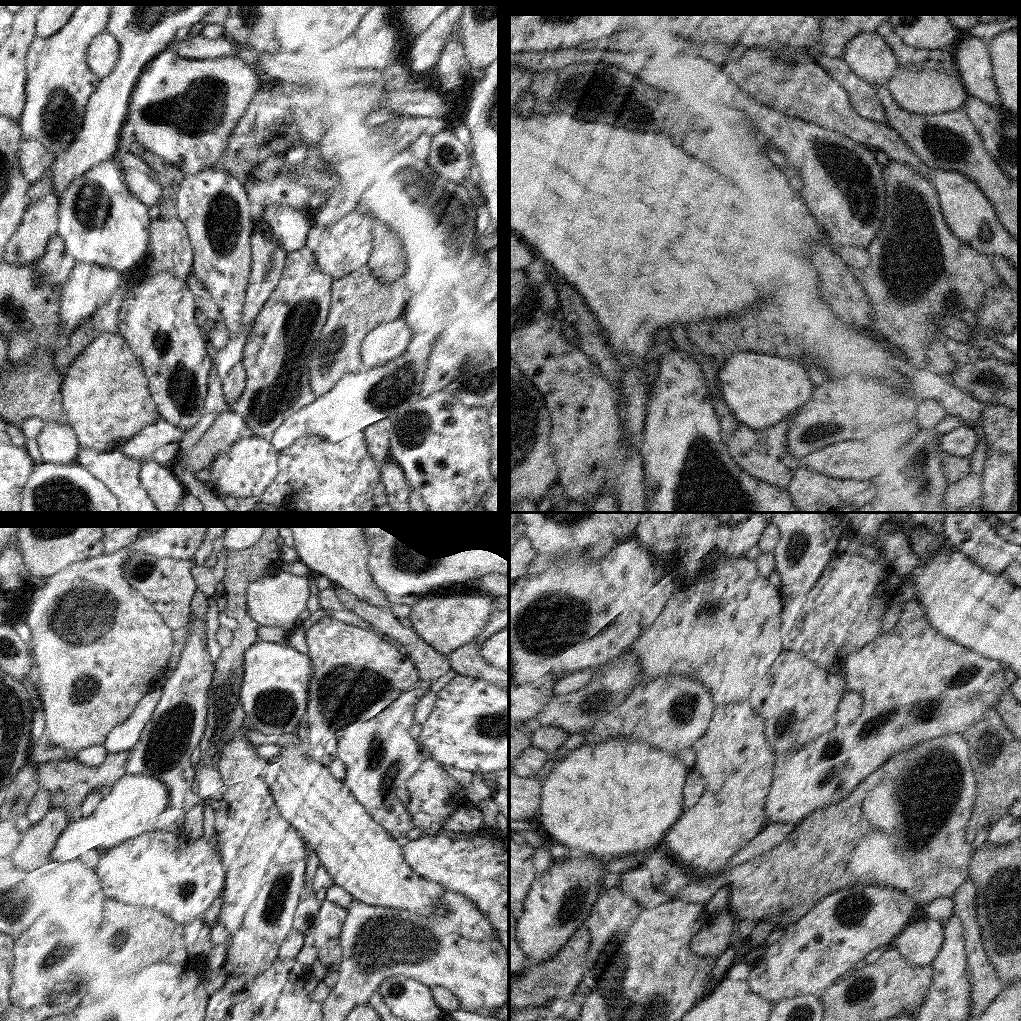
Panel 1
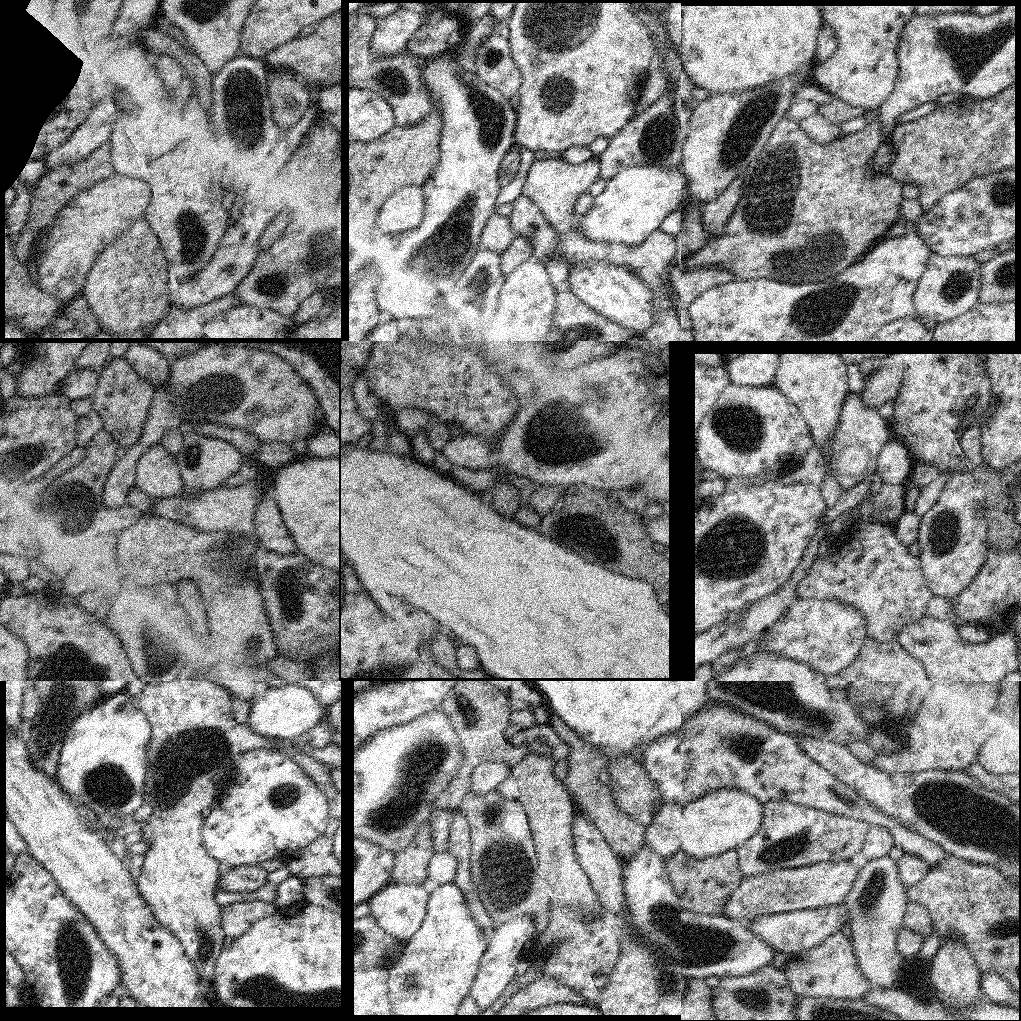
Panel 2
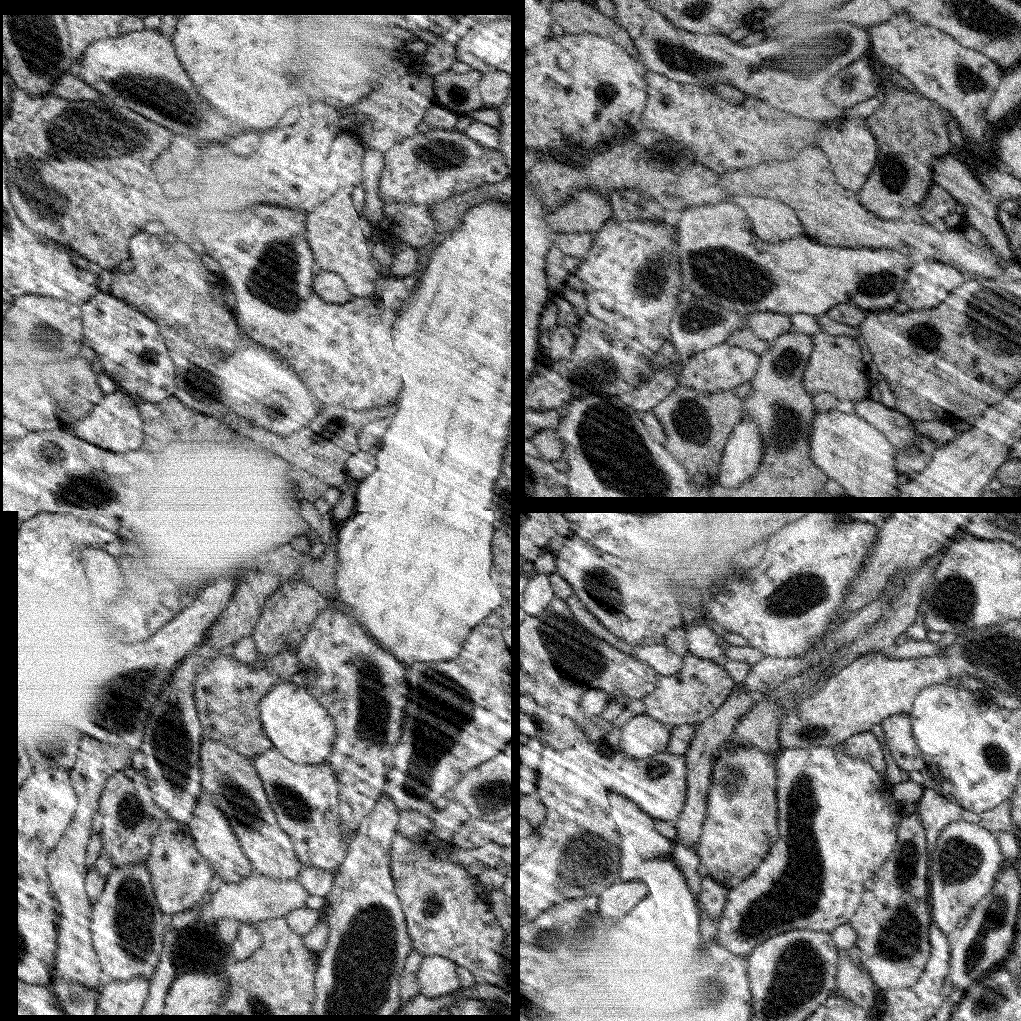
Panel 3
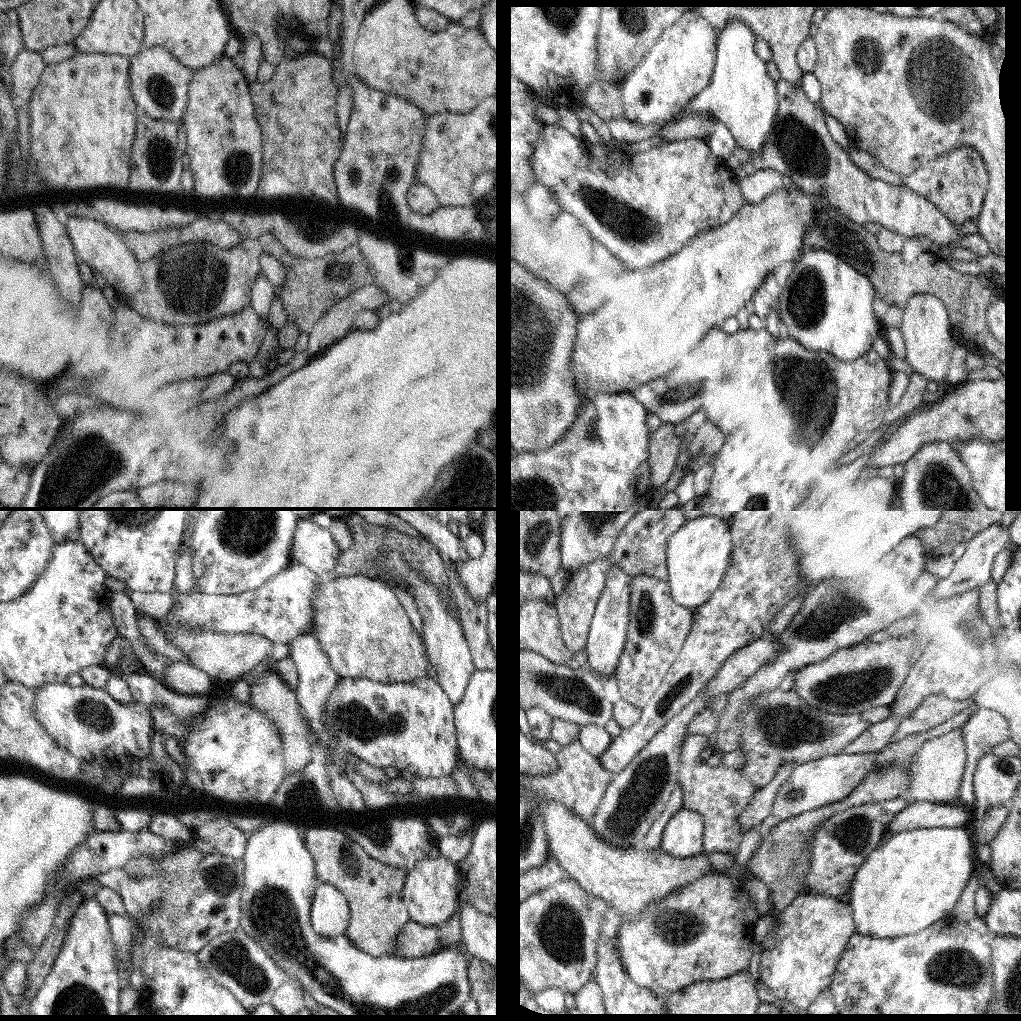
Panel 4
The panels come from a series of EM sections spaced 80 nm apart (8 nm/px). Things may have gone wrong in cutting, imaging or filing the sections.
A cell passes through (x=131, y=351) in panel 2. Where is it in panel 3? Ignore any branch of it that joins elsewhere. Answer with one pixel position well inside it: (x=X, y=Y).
(x=717, y=729)

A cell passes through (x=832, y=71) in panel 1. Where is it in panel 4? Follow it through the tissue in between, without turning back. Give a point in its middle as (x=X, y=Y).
(x=935, y=709)

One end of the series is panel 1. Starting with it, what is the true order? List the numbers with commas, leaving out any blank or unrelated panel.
1, 4, 2, 3

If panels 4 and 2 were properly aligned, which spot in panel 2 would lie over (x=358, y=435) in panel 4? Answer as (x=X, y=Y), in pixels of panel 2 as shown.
(x=572, y=638)

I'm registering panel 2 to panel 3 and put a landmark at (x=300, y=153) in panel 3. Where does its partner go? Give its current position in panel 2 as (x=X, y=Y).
(x=871, y=679)

